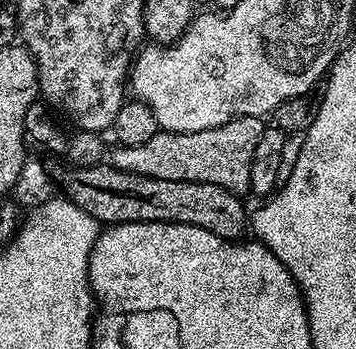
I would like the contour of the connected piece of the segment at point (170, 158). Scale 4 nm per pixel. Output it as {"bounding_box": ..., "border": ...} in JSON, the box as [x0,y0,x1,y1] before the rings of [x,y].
{"bounding_box":[132,114,267,192],"border":[[[244,114],[242,118],[232,118],[215,128],[207,128],[190,134],[158,132],[151,136],[147,153],[149,162],[132,163],[134,174],[146,174],[149,178],[175,180],[176,182],[206,182],[219,184],[234,192],[249,190],[251,160],[255,148],[267,128],[258,115]]]}

